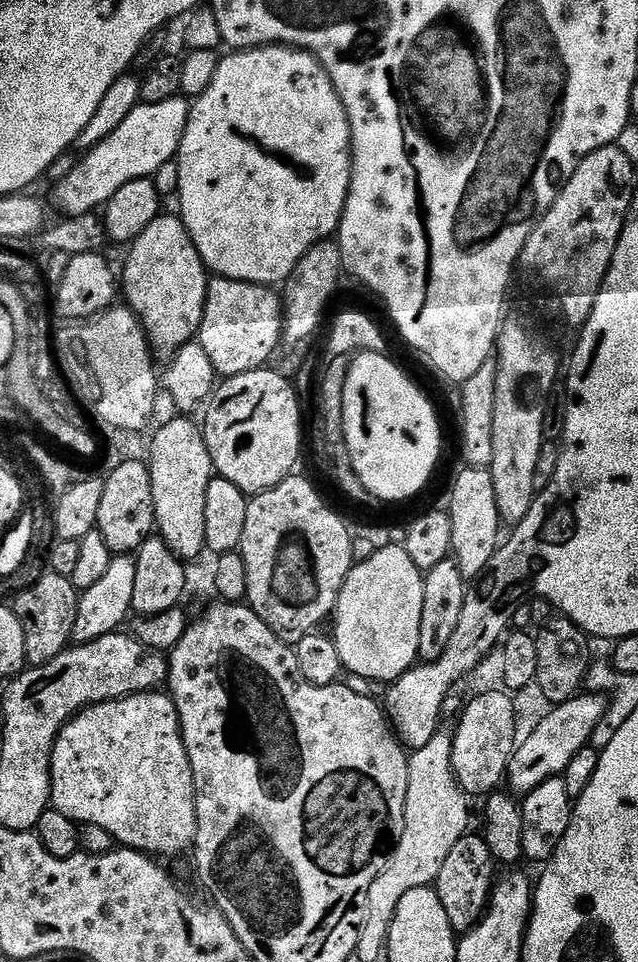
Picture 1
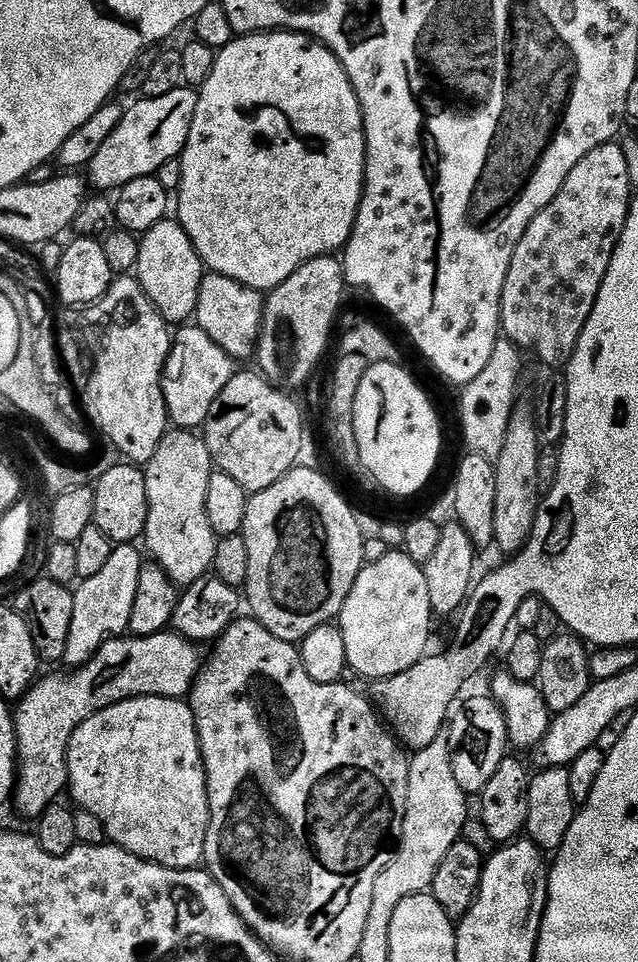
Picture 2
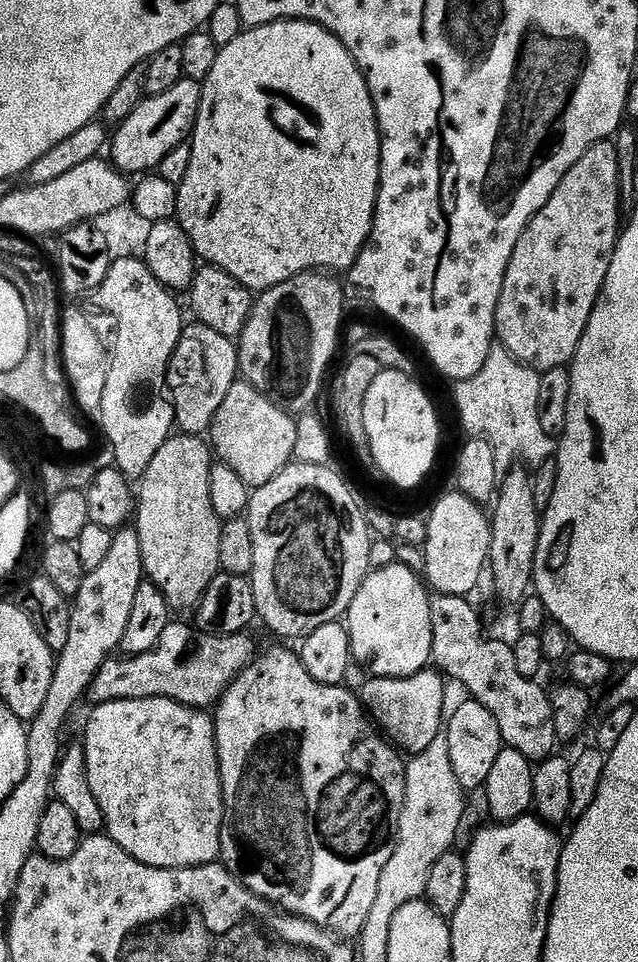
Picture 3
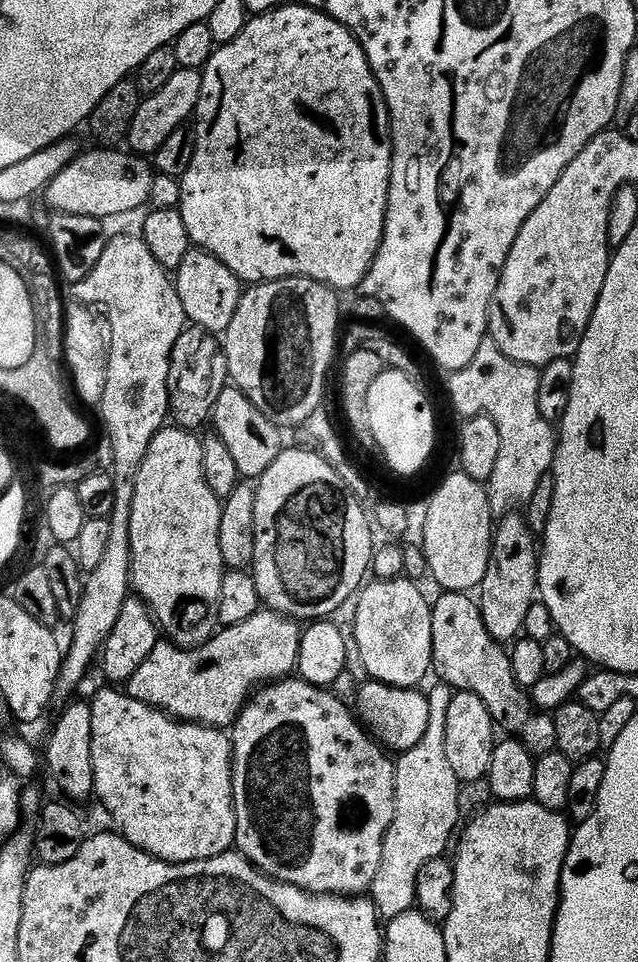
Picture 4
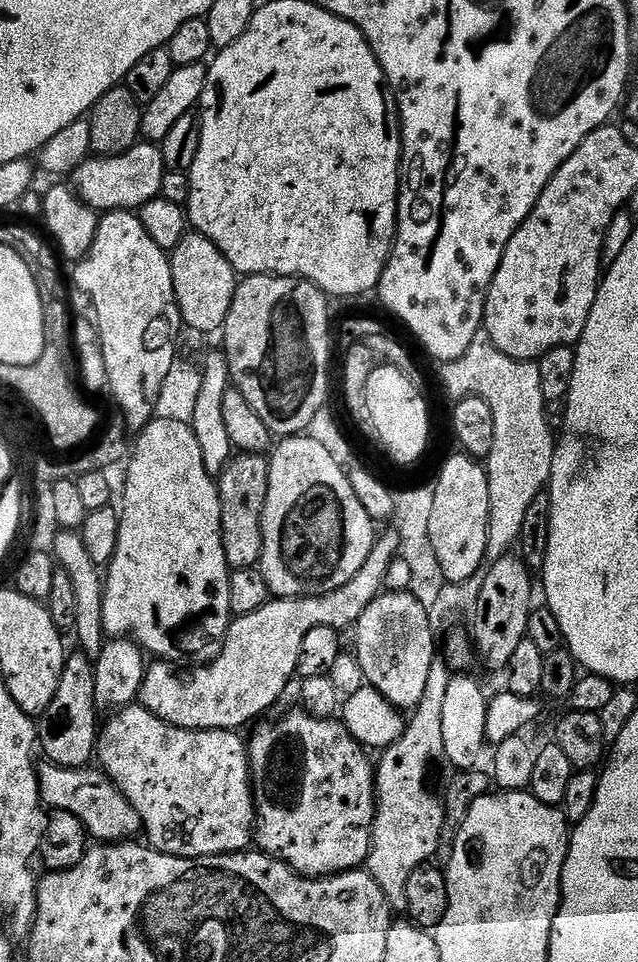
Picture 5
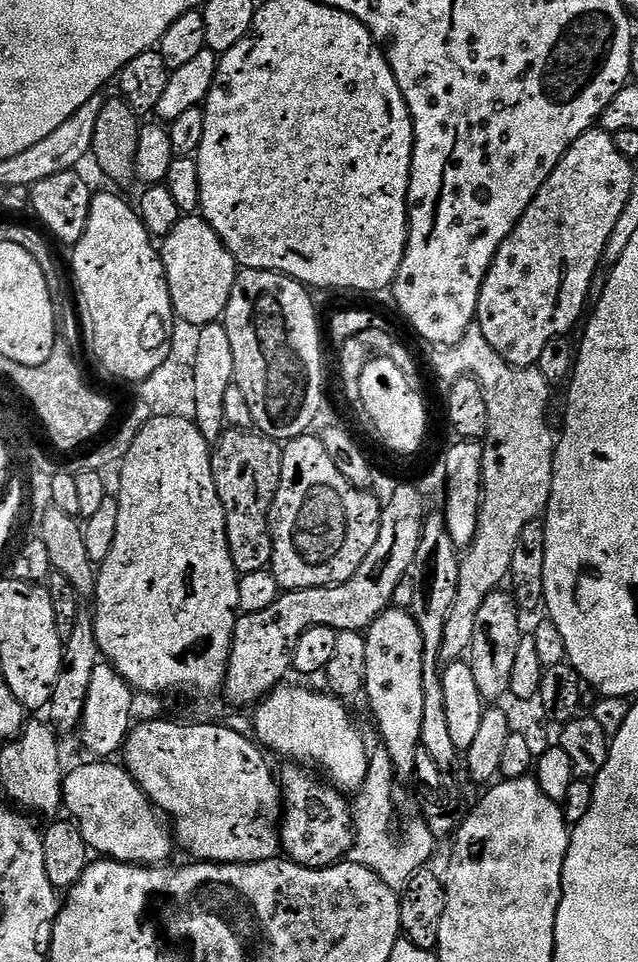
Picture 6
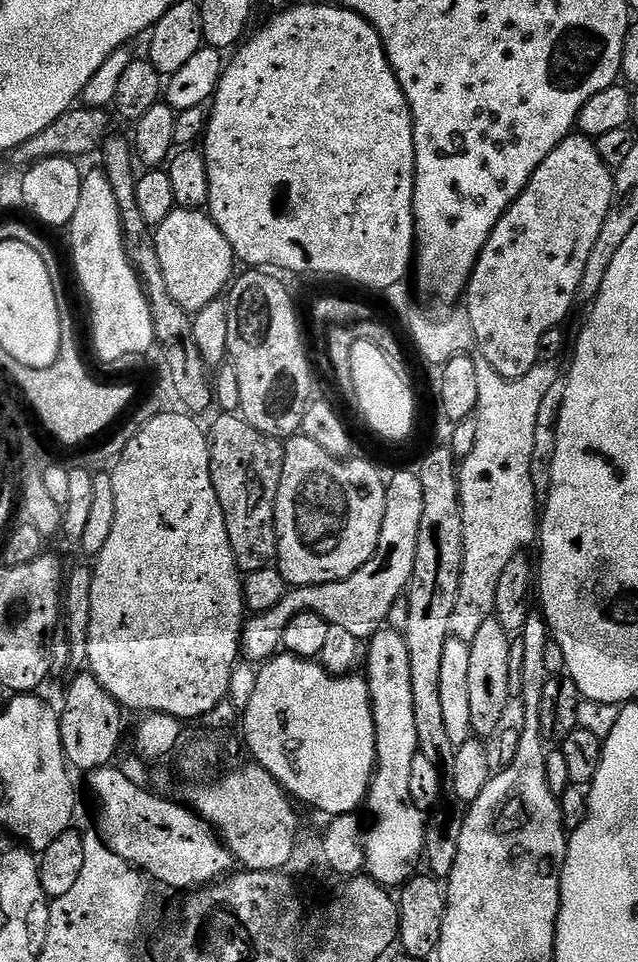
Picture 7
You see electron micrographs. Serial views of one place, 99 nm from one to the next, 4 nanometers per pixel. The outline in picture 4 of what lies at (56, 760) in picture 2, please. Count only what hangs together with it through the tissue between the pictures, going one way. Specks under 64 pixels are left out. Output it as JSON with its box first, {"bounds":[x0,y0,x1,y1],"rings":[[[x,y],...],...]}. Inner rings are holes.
{"bounds":[126,610,301,729],"rings":[[[261,610],[246,618],[246,622],[238,622],[238,626],[221,627],[212,639],[197,648],[179,648],[171,642],[157,642],[150,658],[146,658],[146,662],[142,662],[138,670],[134,670],[132,679],[127,681],[126,691],[138,702],[156,708],[174,720],[227,729],[235,724],[236,717],[248,703],[254,690],[291,677],[296,672],[301,631],[301,625],[289,616]]]}

